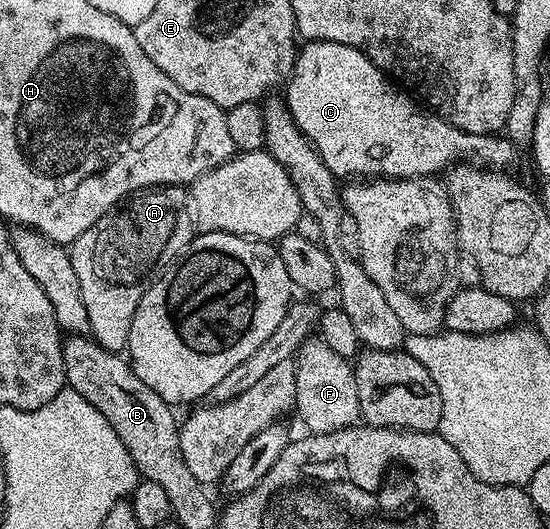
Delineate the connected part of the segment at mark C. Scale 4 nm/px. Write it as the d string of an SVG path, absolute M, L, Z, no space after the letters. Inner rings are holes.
M307 41L297 53L292 75L285 87L284 101L295 124L311 141L327 168L337 178L348 176L344 178L409 180L415 176L436 176L461 158L491 166L496 170L504 170L507 169L508 159L514 152L513 144L503 135L479 136L458 130L453 124L447 124L441 116L431 110L425 110L407 91L397 87L381 72L377 64L366 58L364 52L341 43Z

